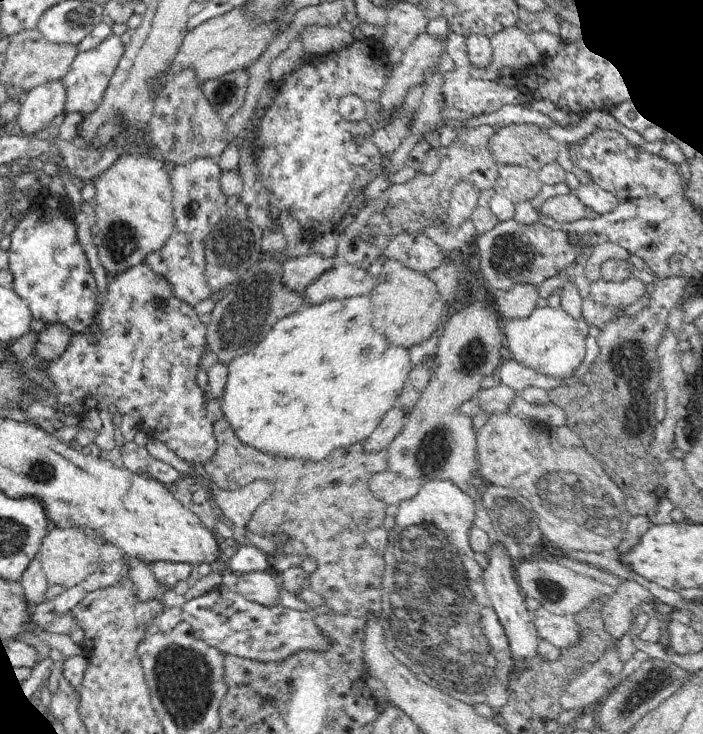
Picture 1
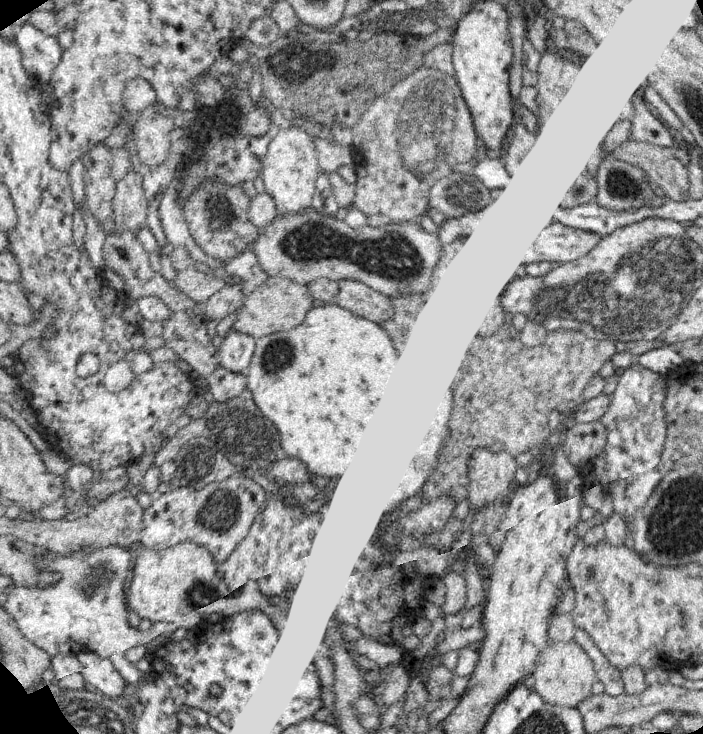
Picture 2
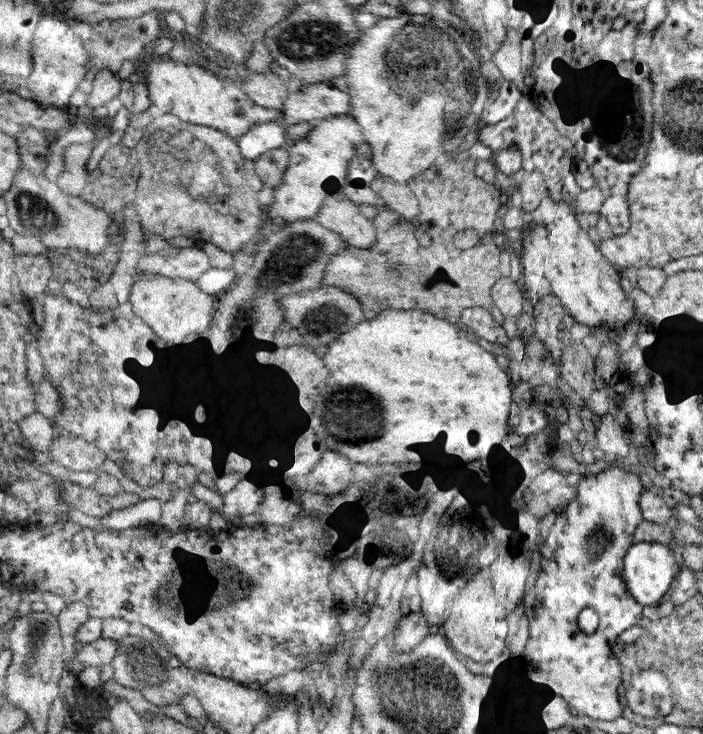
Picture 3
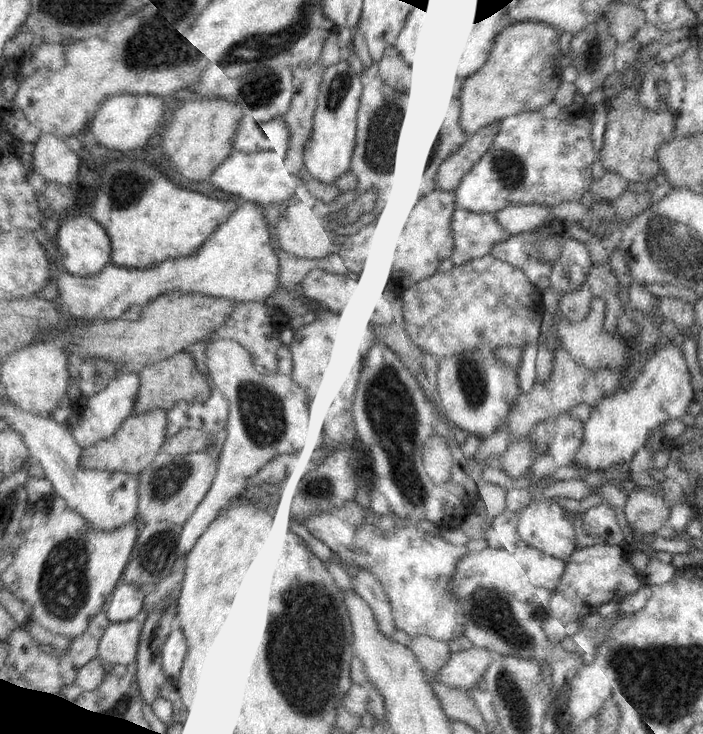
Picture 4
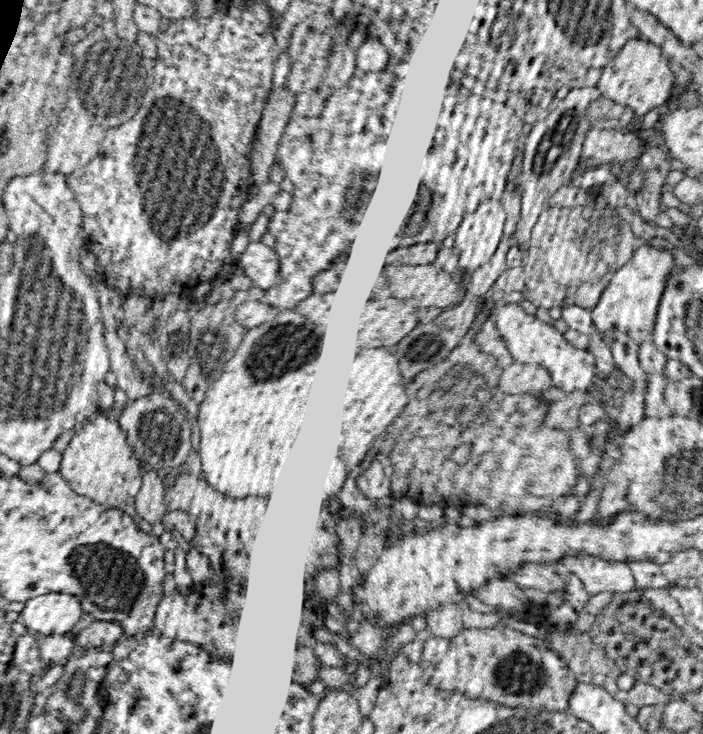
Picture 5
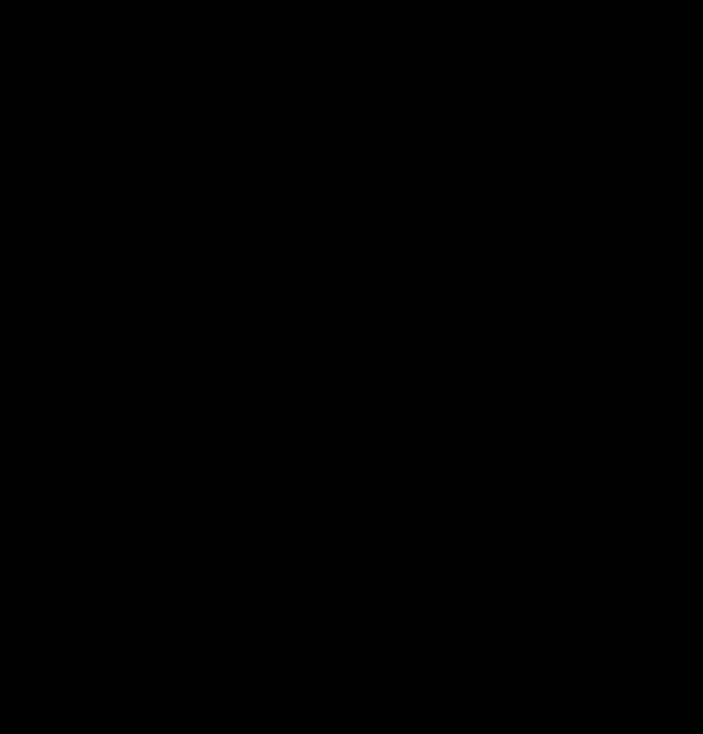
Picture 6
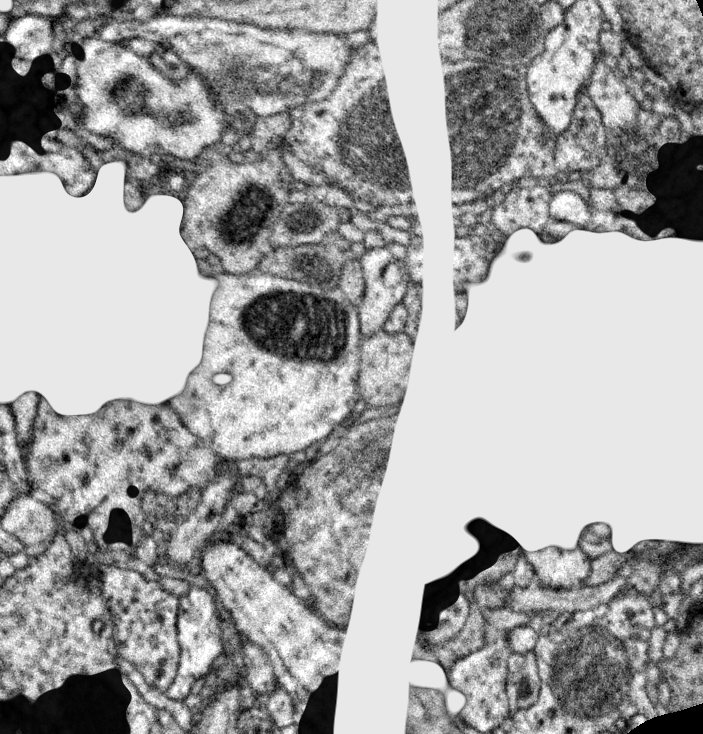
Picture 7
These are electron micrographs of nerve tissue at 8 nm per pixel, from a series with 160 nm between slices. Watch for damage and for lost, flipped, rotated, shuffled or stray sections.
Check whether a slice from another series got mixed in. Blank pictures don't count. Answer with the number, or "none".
4

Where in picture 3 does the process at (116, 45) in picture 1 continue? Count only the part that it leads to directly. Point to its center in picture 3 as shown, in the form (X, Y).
(446, 725)

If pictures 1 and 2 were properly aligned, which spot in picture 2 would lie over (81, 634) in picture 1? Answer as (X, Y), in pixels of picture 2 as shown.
(637, 652)

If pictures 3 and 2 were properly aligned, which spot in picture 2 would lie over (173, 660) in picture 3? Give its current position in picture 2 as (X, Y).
(4, 333)

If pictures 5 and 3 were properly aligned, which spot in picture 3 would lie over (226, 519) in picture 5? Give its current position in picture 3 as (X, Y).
(540, 391)

